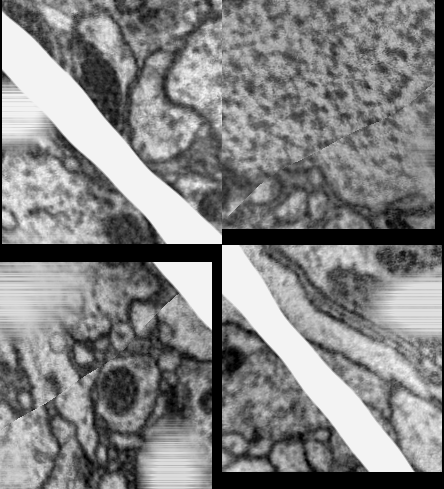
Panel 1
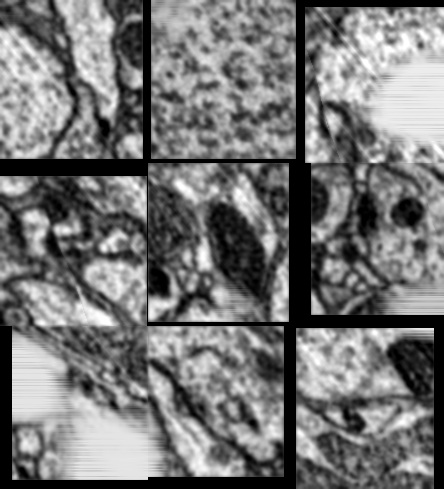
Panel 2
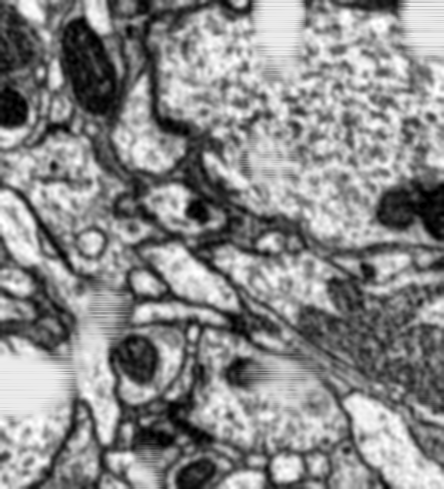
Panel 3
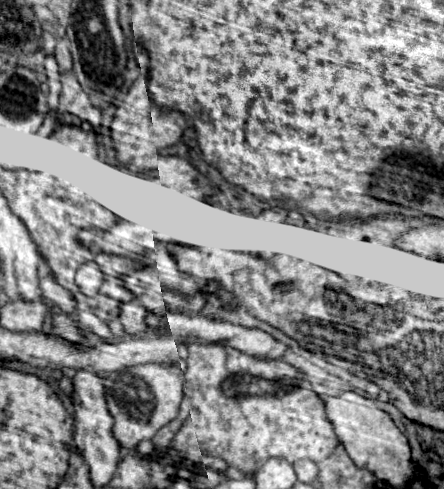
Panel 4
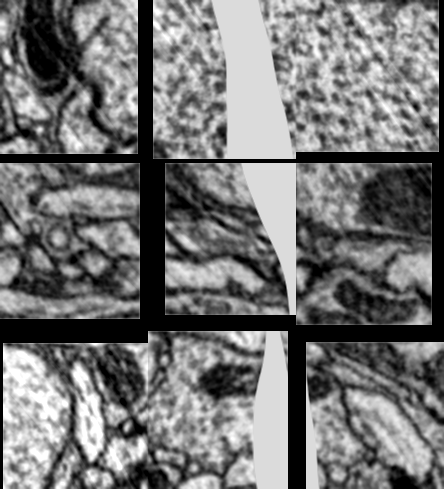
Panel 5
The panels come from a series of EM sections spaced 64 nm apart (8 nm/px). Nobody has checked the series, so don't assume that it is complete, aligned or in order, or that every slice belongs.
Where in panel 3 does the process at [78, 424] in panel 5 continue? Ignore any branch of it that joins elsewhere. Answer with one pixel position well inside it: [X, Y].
[76, 297]

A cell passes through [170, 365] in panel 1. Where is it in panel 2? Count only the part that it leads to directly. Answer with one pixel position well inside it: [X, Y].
[360, 173]

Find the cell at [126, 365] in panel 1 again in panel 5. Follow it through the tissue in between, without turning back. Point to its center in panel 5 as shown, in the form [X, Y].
[130, 377]

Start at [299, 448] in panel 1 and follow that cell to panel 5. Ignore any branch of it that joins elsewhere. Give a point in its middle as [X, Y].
[248, 470]

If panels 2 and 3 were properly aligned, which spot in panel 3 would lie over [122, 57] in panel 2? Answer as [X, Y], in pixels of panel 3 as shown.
[121, 372]

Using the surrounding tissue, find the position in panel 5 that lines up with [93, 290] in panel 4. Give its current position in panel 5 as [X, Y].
[63, 248]

